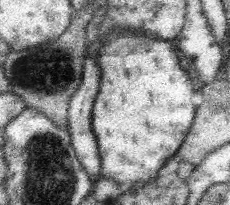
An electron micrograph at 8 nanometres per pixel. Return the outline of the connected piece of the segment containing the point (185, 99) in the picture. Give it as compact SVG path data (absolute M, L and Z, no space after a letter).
M136 30L112 32L104 46L100 48L99 64L102 64L104 82L93 110L93 130L100 146L102 174L119 186L152 183L158 178L160 170L174 157L188 139L190 128L196 120L197 107L192 98L198 88L194 88L194 74L180 66L181 54L170 40L152 38Z

